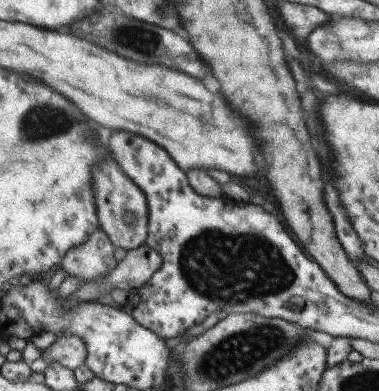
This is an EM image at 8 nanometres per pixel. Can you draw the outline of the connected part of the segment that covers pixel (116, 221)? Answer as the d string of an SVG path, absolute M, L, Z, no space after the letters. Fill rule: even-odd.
M114 160L98 166L92 174L94 174L94 188L98 190L96 204L98 204L100 224L108 232L110 242L114 242L113 245L121 254L144 245L148 234L148 202L144 192L138 190L138 186L120 170L120 166ZM126 214L132 216L132 222L124 220Z

